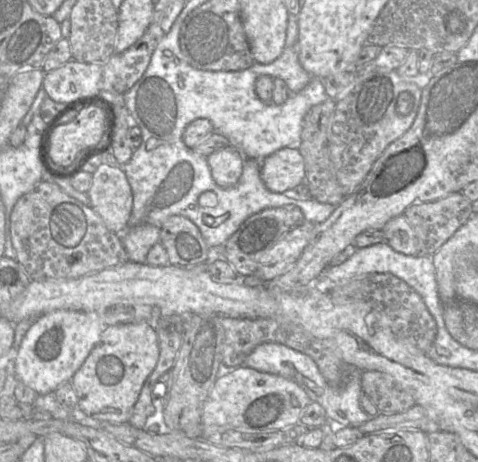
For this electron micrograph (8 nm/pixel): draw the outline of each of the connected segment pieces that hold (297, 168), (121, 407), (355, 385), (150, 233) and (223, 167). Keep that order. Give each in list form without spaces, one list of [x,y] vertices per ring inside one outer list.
[[[286,147],[266,157],[260,175],[265,186],[275,193],[289,192],[305,183],[305,164],[299,149]]]
[[[148,322],[105,326],[91,353],[70,382],[78,397],[78,410],[93,419],[128,423],[143,385],[157,365],[159,343]]]
[[[273,342],[258,345],[245,359],[244,365],[259,372],[278,375],[294,381],[305,391],[312,402],[320,404],[325,409],[328,421],[337,427],[358,427],[372,418],[362,410],[359,402],[360,396],[363,394],[361,386],[363,371],[353,369],[345,384],[334,387],[328,384],[310,356]]]
[[[143,223],[128,227],[123,233],[118,234],[131,262],[145,263],[146,257],[160,238],[160,228],[156,225]]]
[[[232,148],[218,149],[206,157],[216,184],[222,188],[235,186],[243,172],[244,155]]]

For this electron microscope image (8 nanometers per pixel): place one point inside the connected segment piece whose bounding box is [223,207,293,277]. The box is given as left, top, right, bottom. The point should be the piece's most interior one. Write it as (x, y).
(260, 232)

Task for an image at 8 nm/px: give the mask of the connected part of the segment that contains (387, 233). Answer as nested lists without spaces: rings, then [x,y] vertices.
[[[404,215],[390,219],[382,228],[385,242],[395,251],[409,256],[420,255],[419,241]]]

